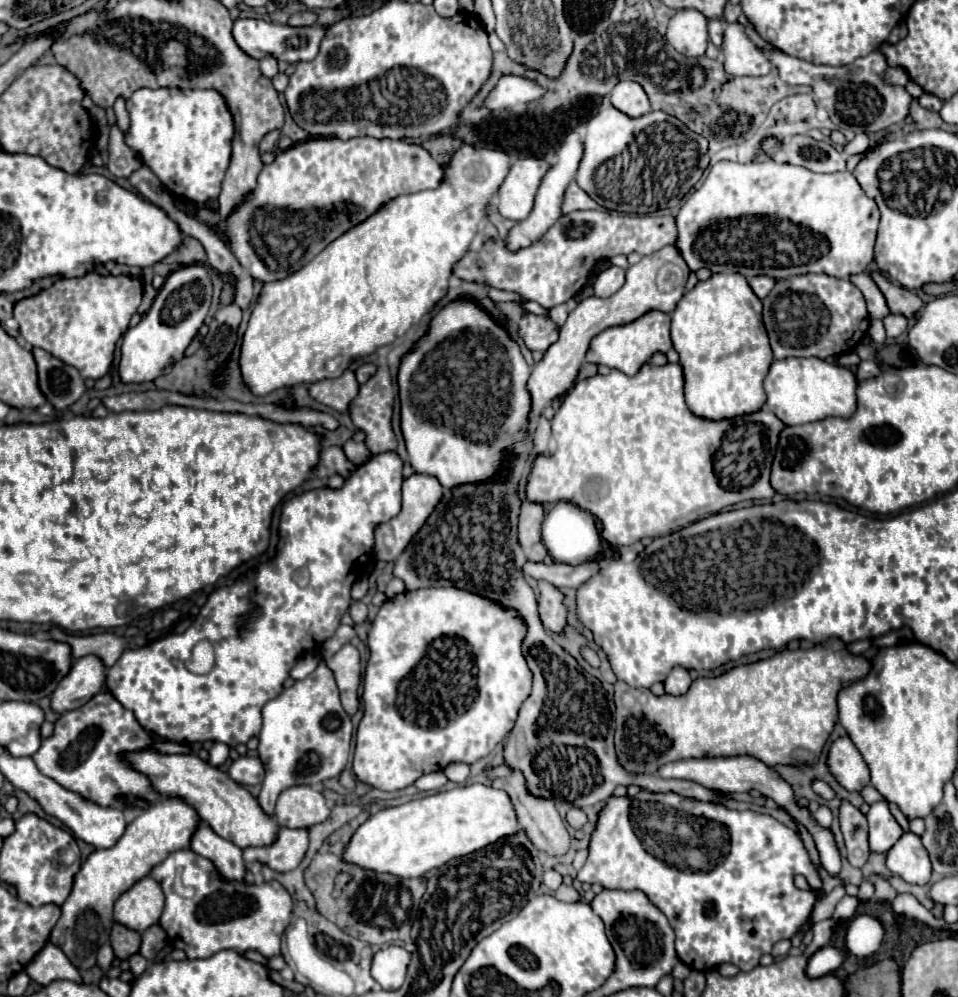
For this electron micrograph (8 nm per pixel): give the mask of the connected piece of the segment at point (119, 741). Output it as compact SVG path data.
M103 690L85 706L65 712L55 722L53 736L43 740L41 748L33 754L33 762L45 776L53 778L63 788L79 792L81 796L101 806L121 804L119 800L121 796L139 796L153 802L159 798L159 794L151 788L151 782L143 774L135 772L121 758L121 752L125 750L141 750L147 746L153 746L155 750L165 752L165 754L189 752L189 748L183 744L155 742L139 726L135 716L127 708L123 708L107 690Z

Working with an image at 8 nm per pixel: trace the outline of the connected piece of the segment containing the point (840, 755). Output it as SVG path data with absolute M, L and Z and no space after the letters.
M847 736L831 744L829 766L847 790L861 790L869 784L869 768L855 744Z

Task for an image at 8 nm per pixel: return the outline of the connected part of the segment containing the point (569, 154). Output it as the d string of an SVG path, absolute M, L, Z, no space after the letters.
M569 132L563 140L563 146L559 150L559 160L557 164L551 166L551 170L545 174L541 186L539 186L539 192L537 192L537 198L535 198L535 206L533 206L533 212L529 214L529 218L525 218L523 222L519 222L509 234L507 234L507 246L509 250L519 250L523 246L529 246L533 244L535 240L539 240L547 230L549 226L561 216L561 200L563 200L563 192L565 188L569 186L569 182L575 178L575 172L579 168L579 162L581 162L581 156L583 156L583 144L577 136L577 132Z

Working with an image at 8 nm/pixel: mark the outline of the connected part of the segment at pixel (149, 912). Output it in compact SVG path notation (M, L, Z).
M145 876L119 896L114 904L113 920L131 930L143 932L159 922L161 912L163 890L151 876Z

